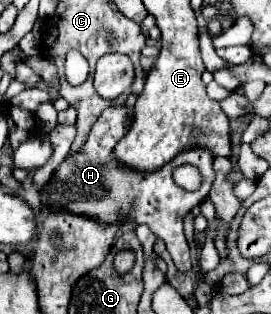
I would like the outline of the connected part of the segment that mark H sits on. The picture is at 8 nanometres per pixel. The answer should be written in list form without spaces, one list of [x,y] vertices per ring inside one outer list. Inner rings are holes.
[[[125,105],[121,107],[109,107],[105,109],[99,119],[93,123],[89,137],[85,145],[71,153],[51,175],[43,191],[47,197],[49,209],[67,209],[69,213],[75,211],[75,215],[85,215],[95,221],[101,221],[101,225],[115,225],[119,221],[123,223],[135,223],[135,225],[147,225],[151,233],[165,241],[167,251],[173,257],[173,263],[179,271],[187,273],[191,269],[191,257],[189,257],[189,245],[183,235],[183,217],[197,207],[211,191],[211,185],[215,181],[215,171],[211,169],[211,161],[215,155],[209,149],[189,149],[173,157],[167,165],[163,165],[157,171],[145,171],[139,173],[137,169],[131,169],[123,165],[119,159],[115,159],[113,151],[119,139],[131,129],[129,109]],[[179,165],[195,165],[203,175],[203,185],[197,191],[185,191],[173,183],[173,169]]]

